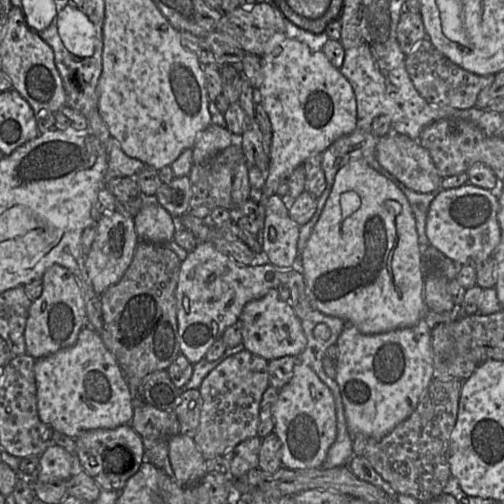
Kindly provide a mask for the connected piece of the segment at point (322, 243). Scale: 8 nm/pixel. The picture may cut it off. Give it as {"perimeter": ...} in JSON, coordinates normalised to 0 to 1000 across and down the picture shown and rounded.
{"perimeter":[[[720,315],[694,319],[669,341],[655,387],[647,397],[629,442],[619,454],[599,504],[601,550],[607,579],[621,613],[633,615],[653,627],[677,631],[687,641],[704,645],[722,663],[752,663],[821,647],[853,617],[839,593],[843,548],[839,542],[835,496],[837,490],[831,484],[823,429],[800,379],[780,359],[734,331]]]}

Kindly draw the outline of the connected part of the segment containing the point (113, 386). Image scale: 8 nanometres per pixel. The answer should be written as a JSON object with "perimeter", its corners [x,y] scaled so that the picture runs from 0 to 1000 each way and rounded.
{"perimeter":[[[175,643],[145,685],[71,712],[67,742],[77,829],[107,855],[151,869],[167,853],[226,851],[264,829],[266,788],[248,744],[198,663]]]}

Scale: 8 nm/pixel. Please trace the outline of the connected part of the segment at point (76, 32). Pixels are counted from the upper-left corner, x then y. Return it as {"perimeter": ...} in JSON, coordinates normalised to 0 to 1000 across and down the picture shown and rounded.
{"perimeter":[[[131,10],[115,34],[115,65],[131,93],[157,115],[179,113],[188,99],[188,56],[153,14]]]}

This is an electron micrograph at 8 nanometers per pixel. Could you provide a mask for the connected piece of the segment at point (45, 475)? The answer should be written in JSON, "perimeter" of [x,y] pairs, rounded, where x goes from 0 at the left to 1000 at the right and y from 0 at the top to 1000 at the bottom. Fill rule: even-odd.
{"perimeter":[[[103,883],[77,905],[71,952],[83,958],[135,952],[157,927],[153,903],[145,905],[117,883]]]}

